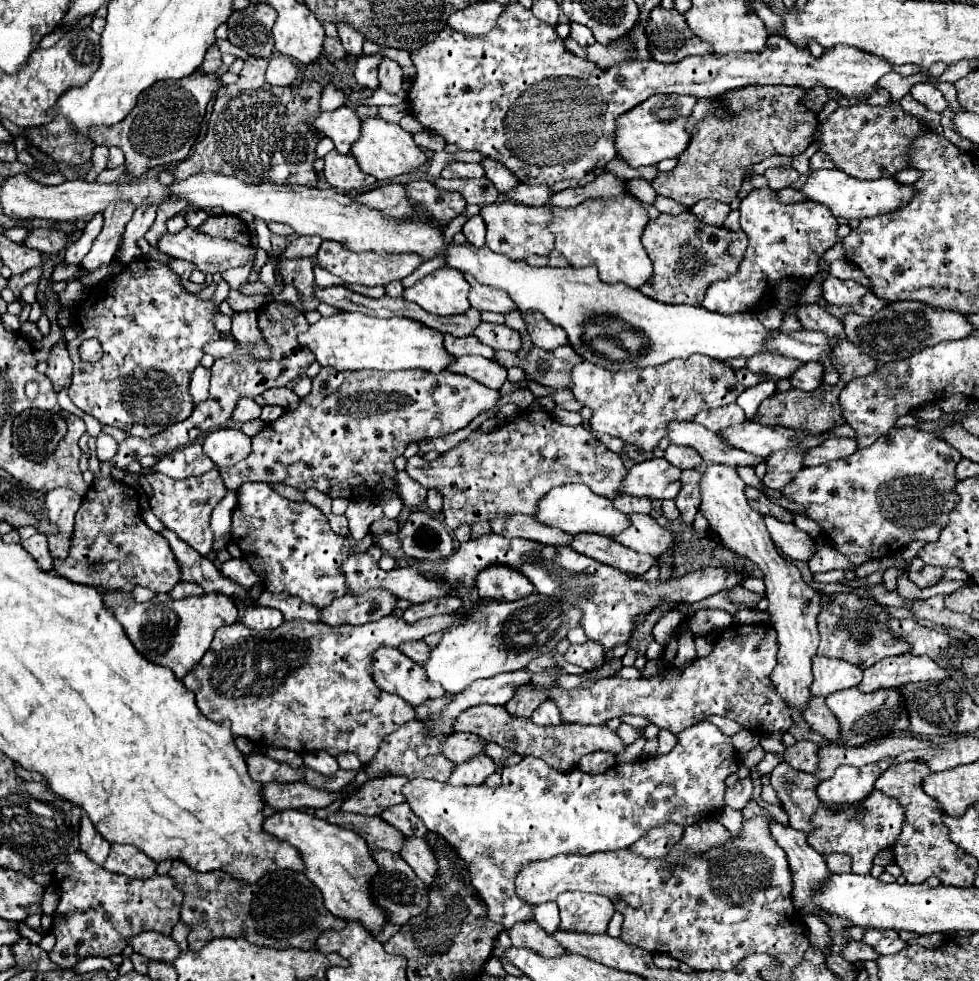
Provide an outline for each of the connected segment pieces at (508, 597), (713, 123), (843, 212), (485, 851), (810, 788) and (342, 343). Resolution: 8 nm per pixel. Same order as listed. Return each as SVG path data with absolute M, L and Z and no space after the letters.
M490 566L478 576L476 590L480 598L514 602L530 596L534 592L534 586L530 584L530 580L526 580L526 576L510 570L508 566Z
M744 86L724 92L720 104L726 110L716 108L714 114L696 124L690 146L672 172L660 172L654 178L654 190L686 208L704 198L730 204L752 164L774 154L798 156L808 148L818 120L816 112L802 104L806 92L806 88L798 86Z
M814 170L808 172L806 184L800 188L800 192L818 204L826 204L830 212L836 218L866 218L866 216L876 216L878 212L892 212L906 204L910 196L914 194L910 186L898 184L892 178L880 178L880 180L858 180L852 176L842 174L840 170Z
M698 722L678 734L678 744L668 754L656 754L650 760L638 760L630 764L616 764L602 774L586 774L578 768L566 774L550 768L536 756L524 756L518 764L502 768L502 784L498 788L488 786L452 786L436 780L410 780L402 788L402 794L412 812L426 824L428 832L442 834L454 850L468 862L472 886L488 906L488 918L504 930L512 928L520 920L532 918L532 906L522 902L514 894L516 872L532 862L546 860L558 854L594 854L630 848L650 828L674 822L678 826L690 826L698 820L716 816L726 804L724 780L738 770L738 752L732 746L730 736L722 734L710 722Z
M780 762L770 772L770 784L778 792L778 798L790 816L790 826L802 832L810 832L810 818L820 806L820 798L816 794L818 778L806 772L798 772L786 762Z
M344 312L320 318L298 336L298 342L312 350L320 366L346 370L410 370L422 368L428 372L444 370L454 358L444 350L444 336L410 318L372 318L360 312Z

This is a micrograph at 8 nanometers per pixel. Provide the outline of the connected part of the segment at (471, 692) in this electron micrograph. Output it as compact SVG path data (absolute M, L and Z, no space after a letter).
M522 668L518 672L506 672L506 676L494 676L490 680L476 680L470 684L464 692L454 696L450 706L442 714L442 722L426 722L426 726L434 734L452 734L452 722L458 718L458 714L470 706L478 704L498 704L504 706L520 686L526 686L530 682L532 672L528 668Z

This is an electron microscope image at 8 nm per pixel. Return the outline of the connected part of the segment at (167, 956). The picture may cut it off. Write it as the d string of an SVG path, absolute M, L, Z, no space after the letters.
M142 932L134 938L130 938L130 946L152 960L172 962L180 954L180 946L172 936L162 936L160 932Z

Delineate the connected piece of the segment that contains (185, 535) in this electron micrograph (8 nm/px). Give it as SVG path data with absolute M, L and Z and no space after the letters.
M218 468L202 474L202 476L194 476L194 478L186 478L186 480L174 480L162 474L148 474L148 484L152 488L150 494L150 508L152 512L160 518L160 522L176 532L176 536L180 536L184 542L188 542L198 554L206 556L212 550L212 532L210 532L210 514L214 510L214 506L220 504L220 500L226 494L226 486L222 484L222 478L218 476Z

